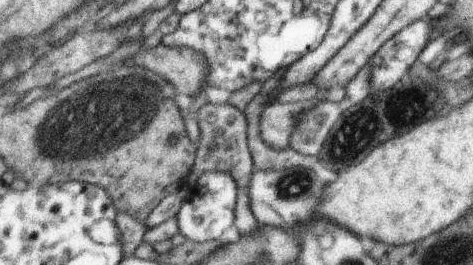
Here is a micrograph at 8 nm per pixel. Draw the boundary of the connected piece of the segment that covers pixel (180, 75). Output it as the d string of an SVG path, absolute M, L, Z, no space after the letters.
M160 44L147 51L140 50L134 57L137 66L149 68L169 80L180 94L194 97L208 85L211 68L204 54L194 49Z

